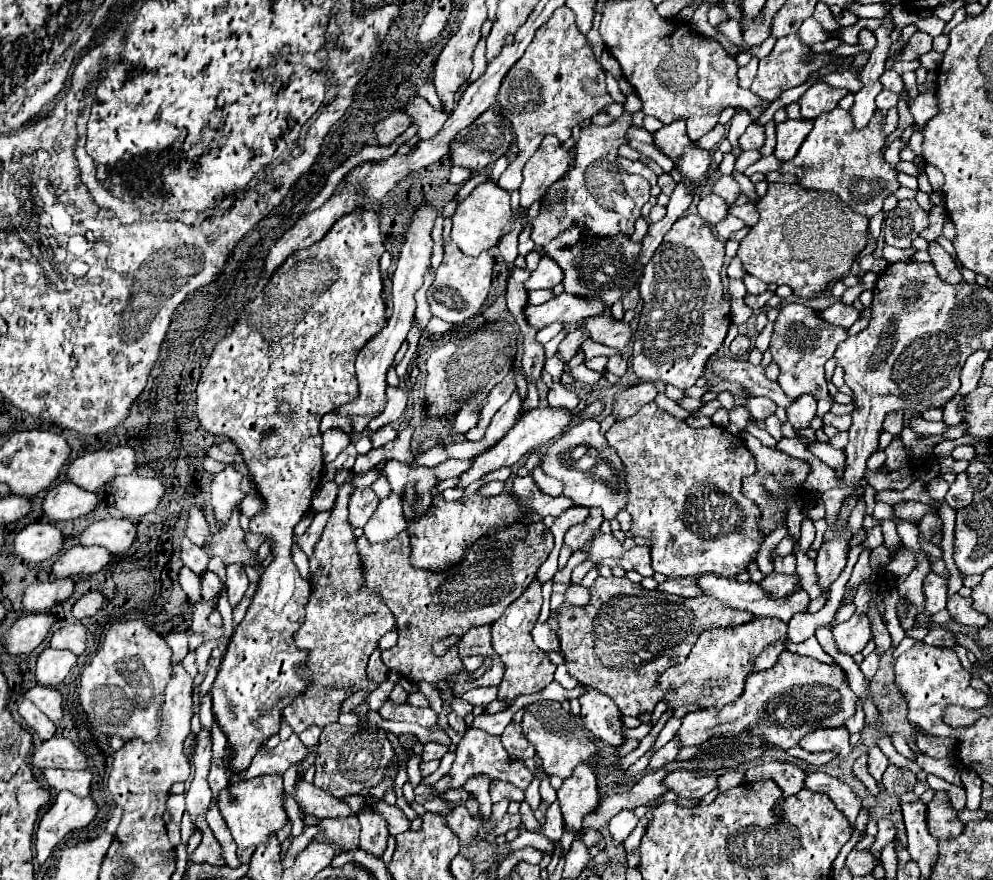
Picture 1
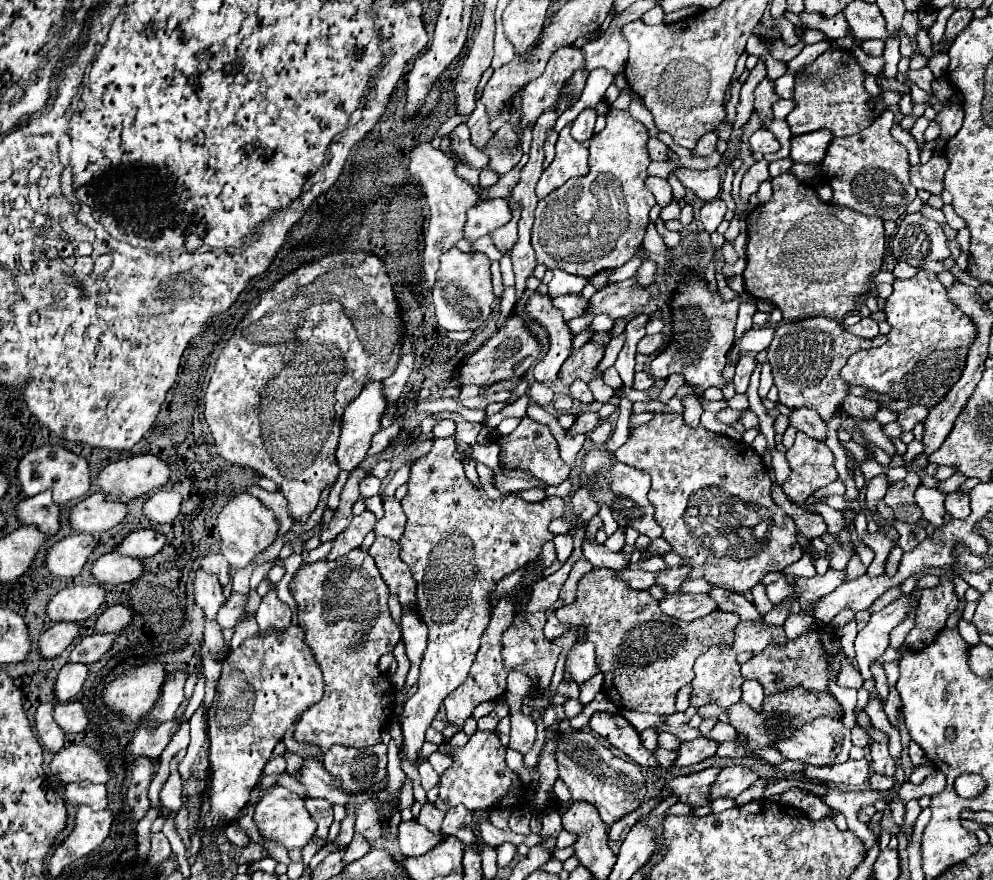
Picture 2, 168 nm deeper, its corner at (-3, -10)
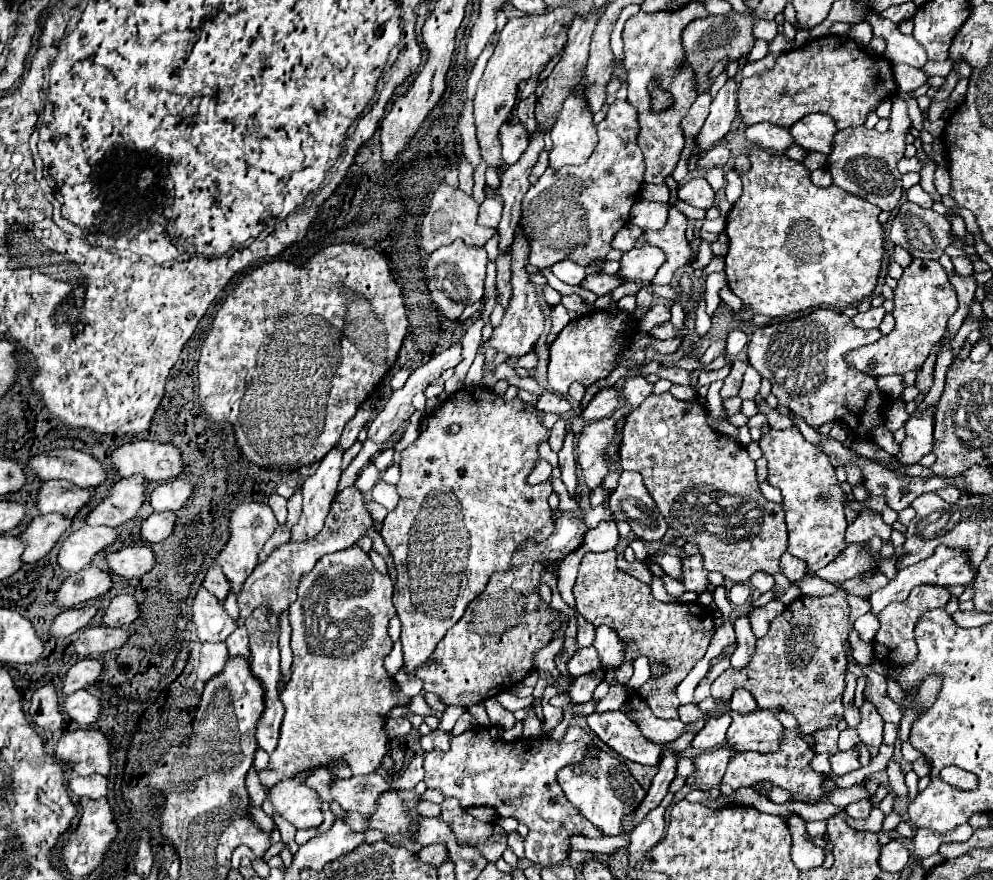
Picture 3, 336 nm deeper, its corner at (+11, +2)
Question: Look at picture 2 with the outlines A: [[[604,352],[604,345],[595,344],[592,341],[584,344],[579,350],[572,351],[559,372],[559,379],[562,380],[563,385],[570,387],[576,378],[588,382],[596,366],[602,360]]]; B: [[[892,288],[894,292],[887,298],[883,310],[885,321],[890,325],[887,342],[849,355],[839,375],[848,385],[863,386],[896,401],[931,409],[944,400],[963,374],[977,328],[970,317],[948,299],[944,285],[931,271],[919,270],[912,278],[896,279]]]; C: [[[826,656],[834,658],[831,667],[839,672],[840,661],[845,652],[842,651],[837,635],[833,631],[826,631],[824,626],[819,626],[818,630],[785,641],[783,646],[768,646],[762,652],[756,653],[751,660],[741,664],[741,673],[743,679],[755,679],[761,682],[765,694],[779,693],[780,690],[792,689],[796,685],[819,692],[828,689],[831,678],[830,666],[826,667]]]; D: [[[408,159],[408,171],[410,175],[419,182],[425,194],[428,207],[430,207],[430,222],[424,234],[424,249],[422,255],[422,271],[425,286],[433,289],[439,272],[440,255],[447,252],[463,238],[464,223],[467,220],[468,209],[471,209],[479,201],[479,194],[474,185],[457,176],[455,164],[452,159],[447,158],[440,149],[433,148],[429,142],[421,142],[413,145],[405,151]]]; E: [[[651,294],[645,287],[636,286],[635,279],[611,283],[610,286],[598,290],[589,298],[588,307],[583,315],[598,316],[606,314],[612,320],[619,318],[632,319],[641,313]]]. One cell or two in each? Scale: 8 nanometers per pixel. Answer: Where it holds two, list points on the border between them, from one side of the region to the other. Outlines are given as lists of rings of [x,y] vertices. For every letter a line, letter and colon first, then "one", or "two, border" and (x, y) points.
A: one
B: one
C: one
D: one
E: one

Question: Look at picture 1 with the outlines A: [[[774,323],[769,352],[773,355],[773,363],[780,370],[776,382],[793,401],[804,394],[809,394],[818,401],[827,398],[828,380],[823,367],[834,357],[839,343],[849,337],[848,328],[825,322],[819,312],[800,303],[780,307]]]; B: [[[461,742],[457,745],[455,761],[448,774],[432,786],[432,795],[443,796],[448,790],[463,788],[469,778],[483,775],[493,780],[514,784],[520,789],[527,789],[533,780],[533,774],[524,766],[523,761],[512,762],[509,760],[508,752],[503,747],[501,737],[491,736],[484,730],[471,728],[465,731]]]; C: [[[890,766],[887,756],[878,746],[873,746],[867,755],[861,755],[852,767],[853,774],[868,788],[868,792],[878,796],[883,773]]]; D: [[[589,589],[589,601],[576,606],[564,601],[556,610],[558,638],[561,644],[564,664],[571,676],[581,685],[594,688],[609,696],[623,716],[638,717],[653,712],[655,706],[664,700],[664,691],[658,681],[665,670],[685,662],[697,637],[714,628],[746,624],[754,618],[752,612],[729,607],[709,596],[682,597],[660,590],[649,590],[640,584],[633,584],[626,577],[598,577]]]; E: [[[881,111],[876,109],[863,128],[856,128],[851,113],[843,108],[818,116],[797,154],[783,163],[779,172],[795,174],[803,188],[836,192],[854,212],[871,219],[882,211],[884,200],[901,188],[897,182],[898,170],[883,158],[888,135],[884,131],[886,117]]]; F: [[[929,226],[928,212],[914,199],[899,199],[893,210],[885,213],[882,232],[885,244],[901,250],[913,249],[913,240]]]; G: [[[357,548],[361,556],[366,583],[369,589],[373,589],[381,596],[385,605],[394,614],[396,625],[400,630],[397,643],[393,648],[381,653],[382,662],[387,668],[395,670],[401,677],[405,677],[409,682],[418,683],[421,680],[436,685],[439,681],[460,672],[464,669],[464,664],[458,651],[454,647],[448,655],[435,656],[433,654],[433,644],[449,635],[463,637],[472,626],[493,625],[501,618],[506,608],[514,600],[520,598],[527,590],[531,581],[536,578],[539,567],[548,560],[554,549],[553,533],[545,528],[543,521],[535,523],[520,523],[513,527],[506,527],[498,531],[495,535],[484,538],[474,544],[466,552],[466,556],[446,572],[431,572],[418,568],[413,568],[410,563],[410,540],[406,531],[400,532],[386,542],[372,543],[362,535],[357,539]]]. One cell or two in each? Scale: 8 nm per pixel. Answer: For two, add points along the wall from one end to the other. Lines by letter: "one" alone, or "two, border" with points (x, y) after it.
A: one
B: one
C: two, border (867, 755), (867, 770), (878, 782)
D: one
E: one
F: one
G: one

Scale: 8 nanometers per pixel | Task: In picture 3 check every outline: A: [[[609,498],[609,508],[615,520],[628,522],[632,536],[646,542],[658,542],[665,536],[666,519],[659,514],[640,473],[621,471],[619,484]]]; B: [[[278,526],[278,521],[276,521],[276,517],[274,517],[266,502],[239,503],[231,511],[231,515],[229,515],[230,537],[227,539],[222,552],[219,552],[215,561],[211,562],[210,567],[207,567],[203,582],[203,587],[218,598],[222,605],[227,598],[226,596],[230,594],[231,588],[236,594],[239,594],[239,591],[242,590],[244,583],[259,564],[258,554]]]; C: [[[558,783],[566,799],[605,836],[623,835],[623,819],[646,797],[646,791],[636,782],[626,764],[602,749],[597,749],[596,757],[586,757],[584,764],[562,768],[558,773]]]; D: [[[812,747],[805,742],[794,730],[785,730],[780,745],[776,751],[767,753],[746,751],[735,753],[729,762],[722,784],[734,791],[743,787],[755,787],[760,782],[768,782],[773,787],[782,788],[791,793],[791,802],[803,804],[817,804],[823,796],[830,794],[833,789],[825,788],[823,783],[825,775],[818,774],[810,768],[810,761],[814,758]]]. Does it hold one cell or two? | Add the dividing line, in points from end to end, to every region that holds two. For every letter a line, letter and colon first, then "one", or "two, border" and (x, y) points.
A: one
B: two, border (215, 560), (223, 574), (231, 587)
C: one
D: one

